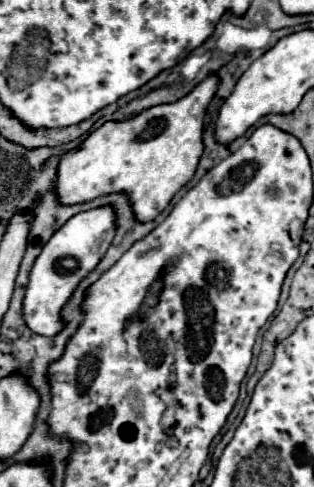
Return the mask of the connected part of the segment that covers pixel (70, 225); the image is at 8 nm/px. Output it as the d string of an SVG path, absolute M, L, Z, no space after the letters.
M112 204L78 212L60 230L54 232L42 254L36 258L26 286L24 320L32 332L52 338L64 330L66 322L62 318L62 310L66 302L72 298L76 286L96 268L100 258L106 254L114 234L116 210Z

